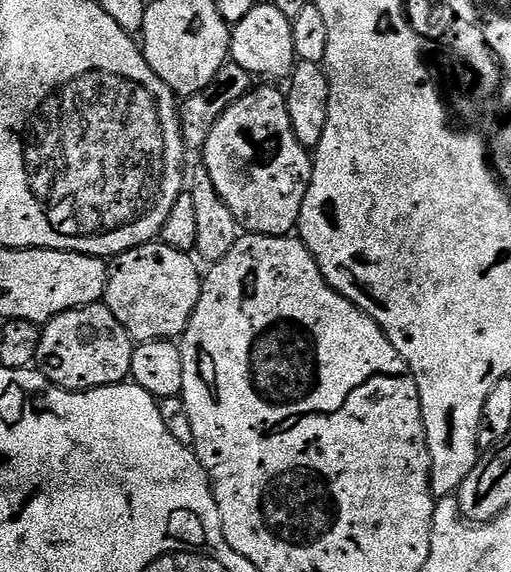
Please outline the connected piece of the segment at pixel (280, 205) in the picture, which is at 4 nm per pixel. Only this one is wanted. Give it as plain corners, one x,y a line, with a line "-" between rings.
270,84
252,87
249,92
237,99
209,131
205,147
201,150
202,168
211,176
215,190
233,211
240,230
247,233
260,233
270,237
286,237
298,226
301,203
305,203
305,191
311,182
312,154
297,139
293,123
289,119
289,107
284,90
270,89

